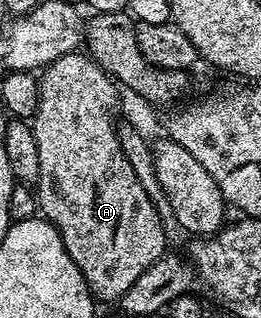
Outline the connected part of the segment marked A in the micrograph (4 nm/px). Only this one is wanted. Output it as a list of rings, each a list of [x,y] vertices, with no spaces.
[[[74,53],[72,55],[64,55],[59,57],[48,67],[44,68],[39,75],[39,86],[41,96],[37,102],[37,113],[31,120],[31,126],[35,133],[35,146],[39,148],[39,177],[35,184],[35,194],[37,197],[37,206],[40,214],[49,222],[55,225],[55,229],[63,237],[63,245],[67,249],[67,253],[71,253],[71,261],[75,261],[75,265],[79,265],[79,273],[83,273],[83,277],[89,286],[89,292],[93,295],[94,300],[113,299],[120,300],[123,293],[127,293],[127,289],[131,289],[131,285],[135,285],[135,281],[139,281],[139,277],[152,265],[155,260],[160,259],[166,254],[167,238],[165,236],[164,226],[161,224],[159,213],[156,212],[155,205],[151,198],[144,192],[143,186],[135,177],[134,169],[131,169],[131,164],[127,161],[127,157],[120,148],[119,137],[117,136],[117,128],[114,123],[113,106],[118,106],[119,87],[112,75],[106,73],[95,62],[90,59],[88,54]]]

